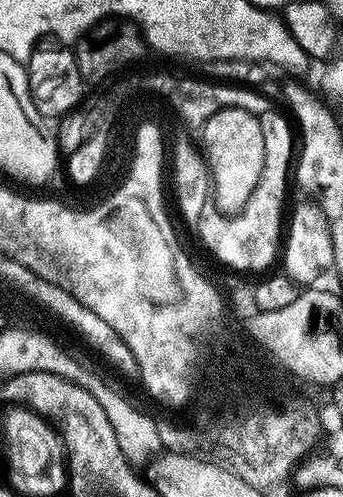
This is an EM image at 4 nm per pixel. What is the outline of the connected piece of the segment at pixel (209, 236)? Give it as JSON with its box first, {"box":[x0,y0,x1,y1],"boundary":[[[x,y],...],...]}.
{"box":[201,137,295,275],"boundary":[[[281,137],[281,145],[277,145],[277,141],[269,141],[269,161],[263,159],[263,175],[259,175],[259,183],[255,183],[251,199],[247,199],[238,213],[230,215],[206,211],[201,215],[202,243],[213,252],[215,260],[222,261],[229,269],[261,275],[276,257],[278,260],[279,246],[283,241],[283,214],[286,212],[285,188],[289,181],[291,185],[291,166],[295,161],[295,145],[285,145],[285,141],[295,141],[295,137]]]}

